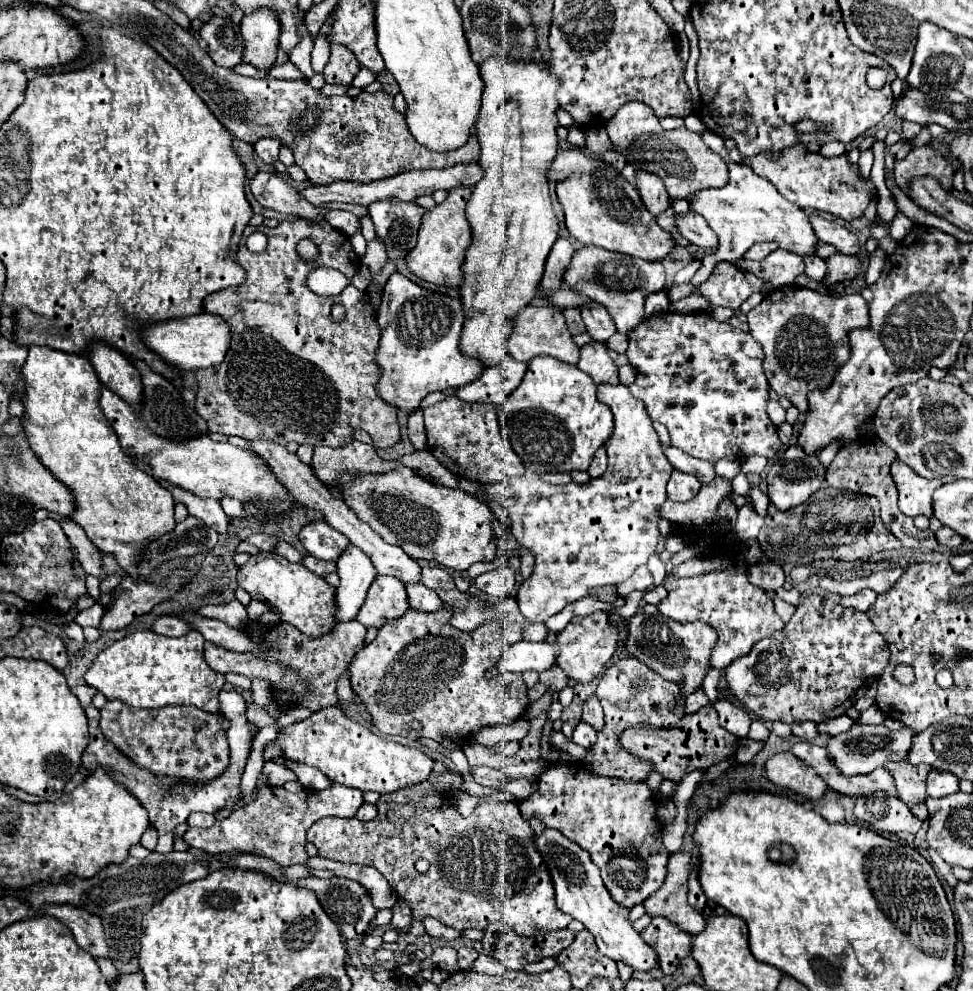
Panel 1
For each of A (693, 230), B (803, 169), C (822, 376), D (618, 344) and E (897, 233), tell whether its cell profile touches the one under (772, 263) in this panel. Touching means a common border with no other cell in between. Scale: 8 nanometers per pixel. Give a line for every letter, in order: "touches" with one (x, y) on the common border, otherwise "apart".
A: apart
B: apart
C: touches (784, 285)
D: apart
E: apart

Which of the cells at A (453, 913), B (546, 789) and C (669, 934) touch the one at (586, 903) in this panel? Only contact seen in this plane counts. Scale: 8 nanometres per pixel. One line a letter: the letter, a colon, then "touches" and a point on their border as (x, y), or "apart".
A: touches (550, 878)
B: touches (592, 862)
C: touches (651, 947)

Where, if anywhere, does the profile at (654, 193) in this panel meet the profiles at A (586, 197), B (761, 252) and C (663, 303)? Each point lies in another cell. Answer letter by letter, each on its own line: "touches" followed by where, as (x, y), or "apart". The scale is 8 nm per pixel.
A: touches (643, 202)
B: apart
C: apart

